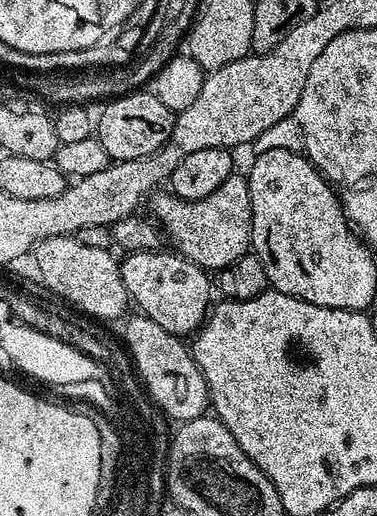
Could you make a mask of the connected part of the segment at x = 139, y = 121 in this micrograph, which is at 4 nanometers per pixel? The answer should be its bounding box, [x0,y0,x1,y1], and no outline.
[97,90,175,161]

